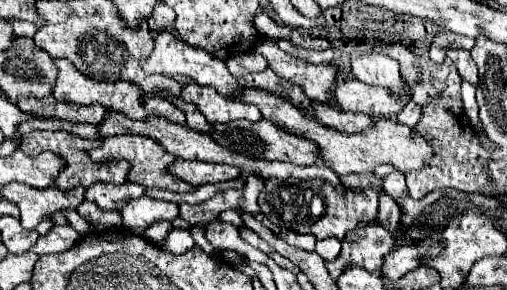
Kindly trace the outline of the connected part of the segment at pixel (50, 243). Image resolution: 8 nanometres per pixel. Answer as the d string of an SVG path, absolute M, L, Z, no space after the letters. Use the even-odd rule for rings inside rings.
M65 225L65 227L53 227L47 235L39 237L37 241L37 255L43 255L43 253L59 253L59 251L67 251L71 249L77 241L79 241L79 233L71 227L71 225Z

